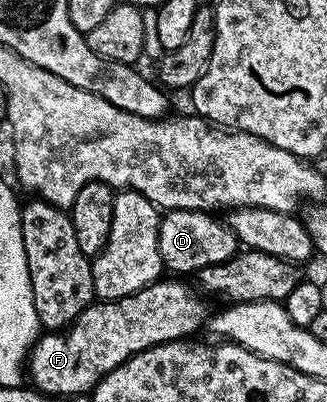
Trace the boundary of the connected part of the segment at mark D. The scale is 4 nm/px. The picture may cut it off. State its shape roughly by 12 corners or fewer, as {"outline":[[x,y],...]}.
{"outline":[[167,210],[159,218],[167,272],[220,265],[240,244],[221,218]]}

